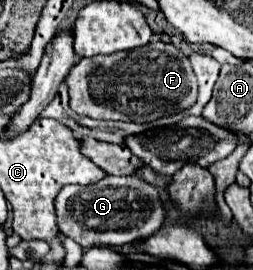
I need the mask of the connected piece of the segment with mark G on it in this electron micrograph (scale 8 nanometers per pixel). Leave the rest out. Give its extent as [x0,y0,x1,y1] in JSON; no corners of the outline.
[55,176,167,248]

